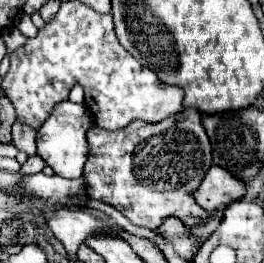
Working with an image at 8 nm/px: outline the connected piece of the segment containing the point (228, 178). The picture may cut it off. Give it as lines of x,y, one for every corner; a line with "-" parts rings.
212,166
200,186
194,192
194,200
208,212
214,214
216,210
232,204
234,200
240,200
244,196
246,188
242,182
238,182
230,172
226,172
220,166

